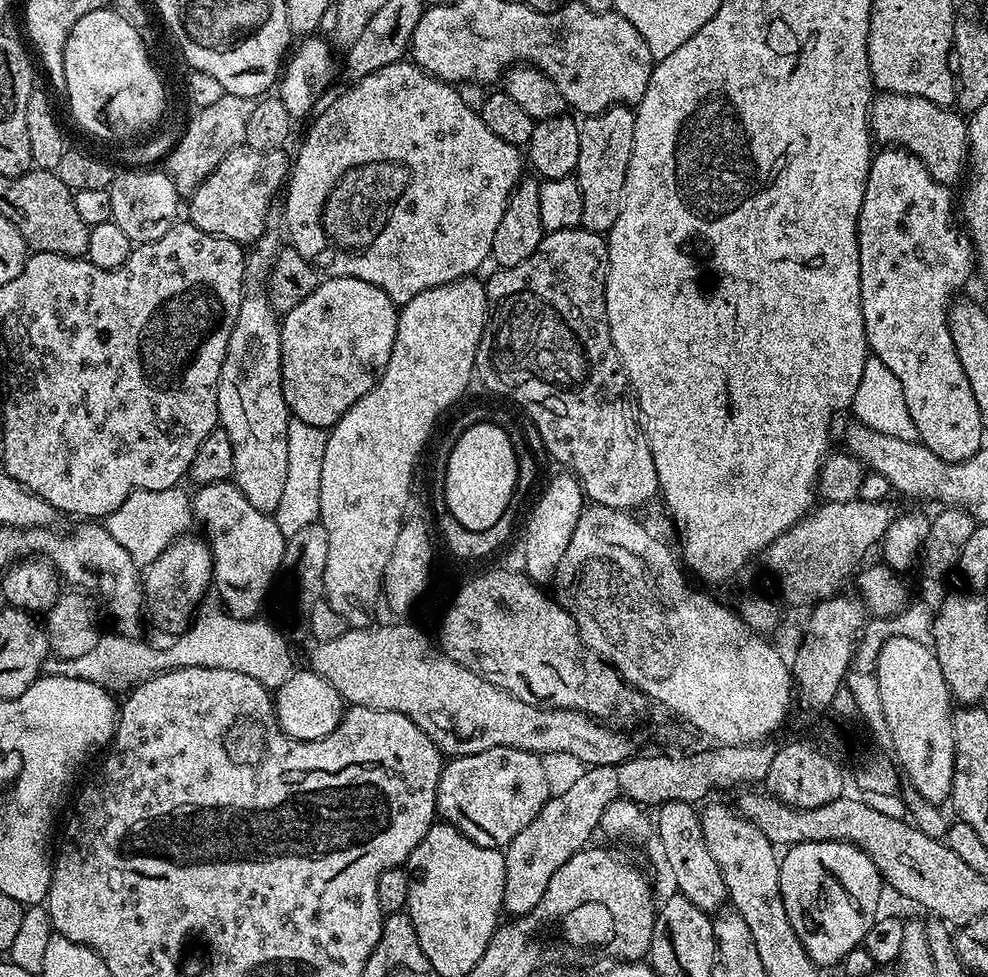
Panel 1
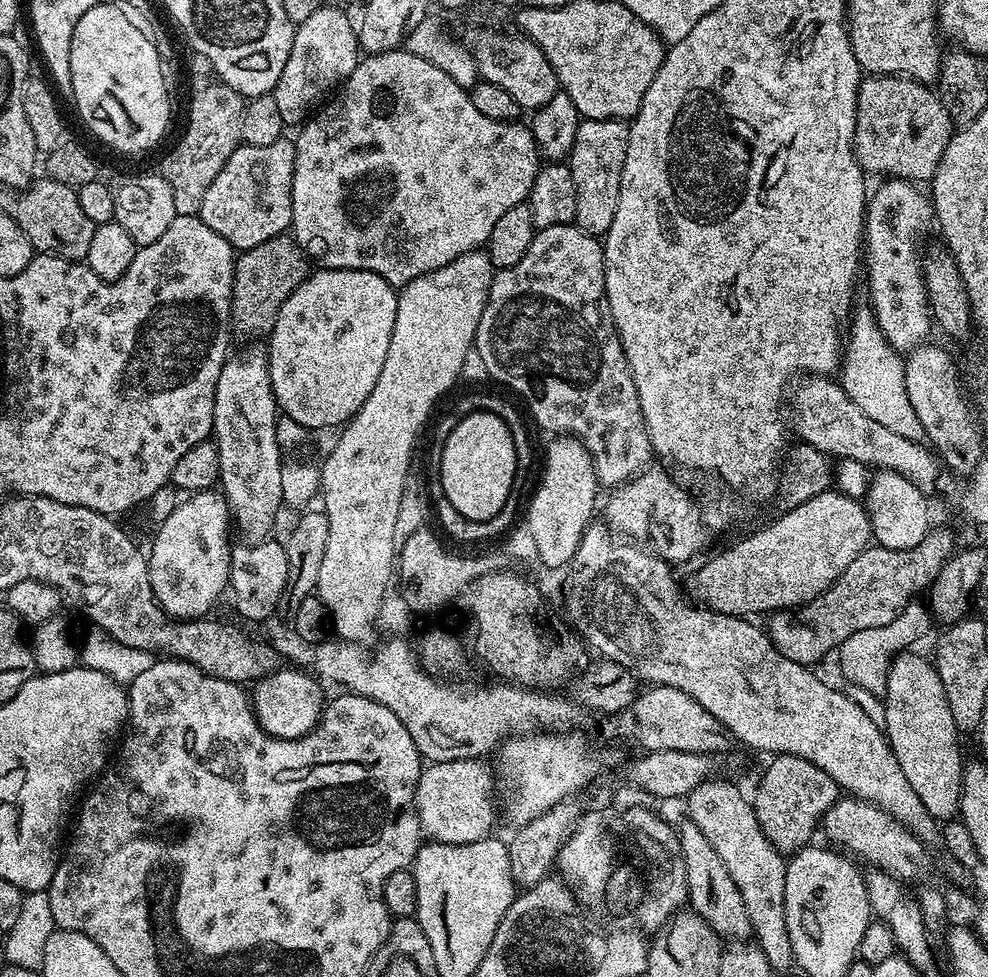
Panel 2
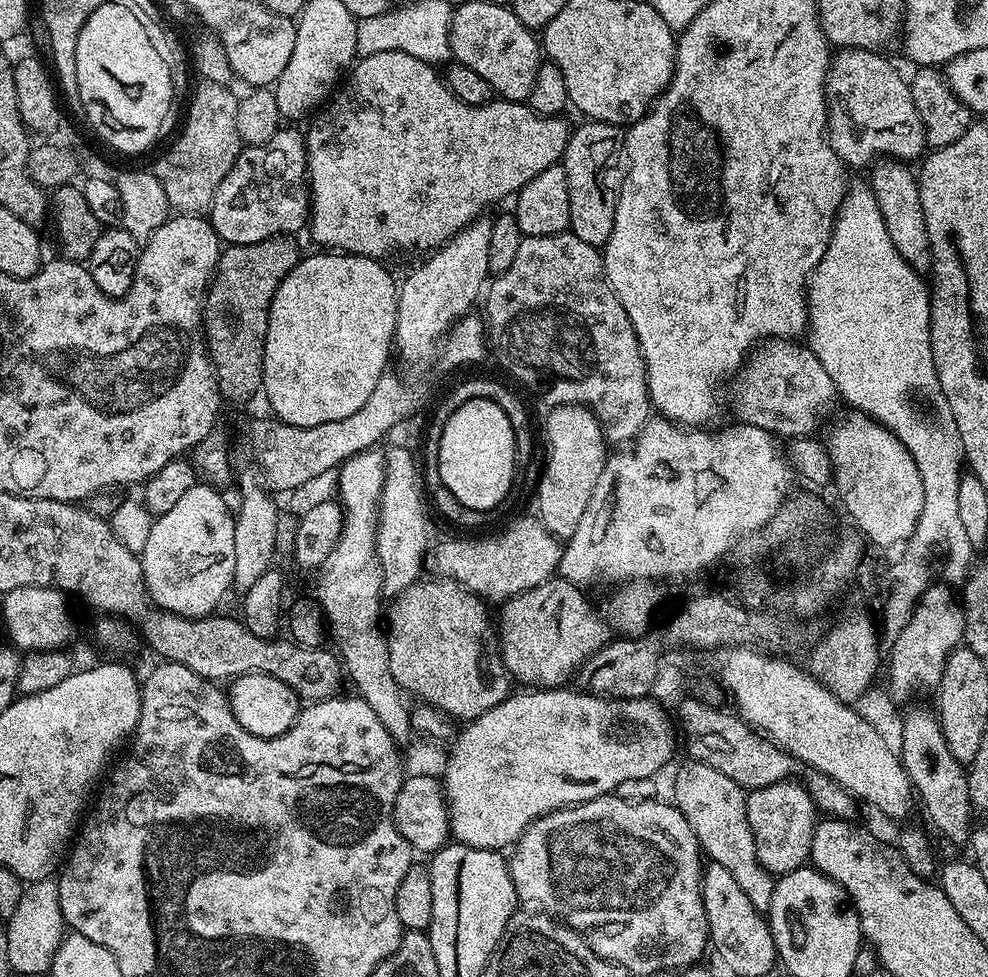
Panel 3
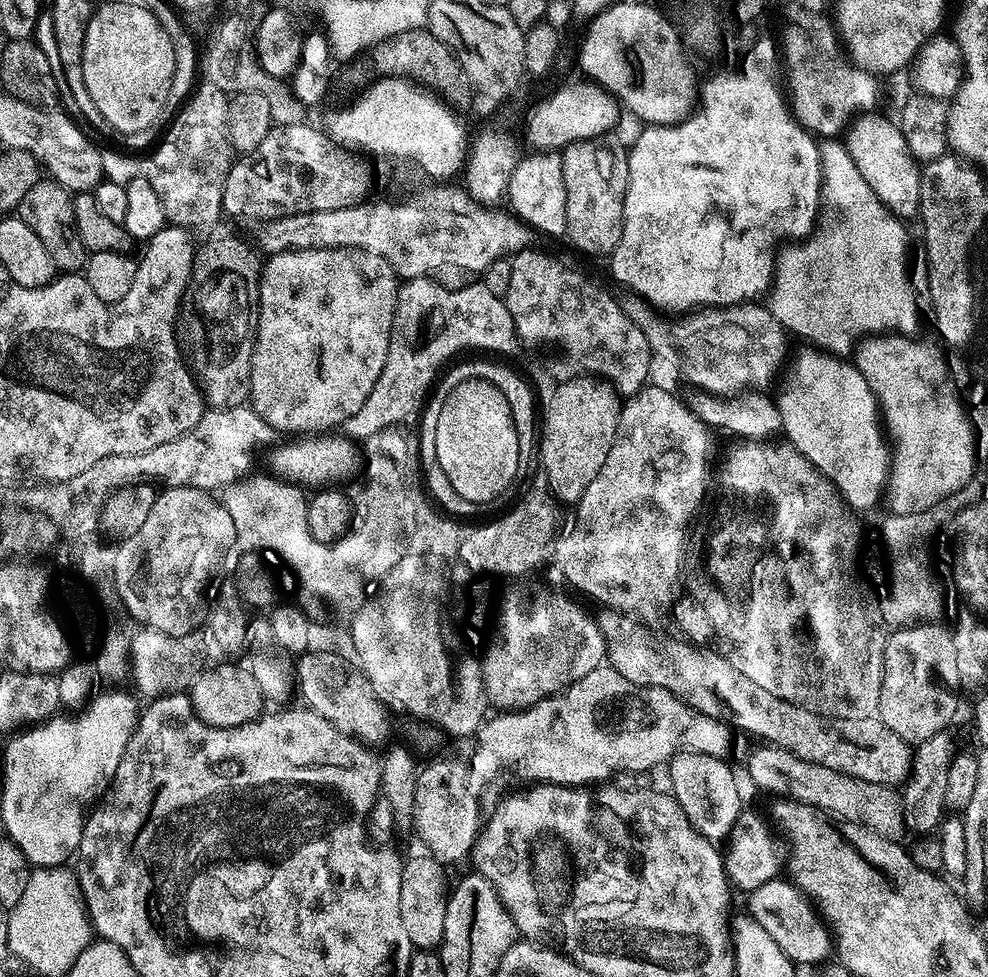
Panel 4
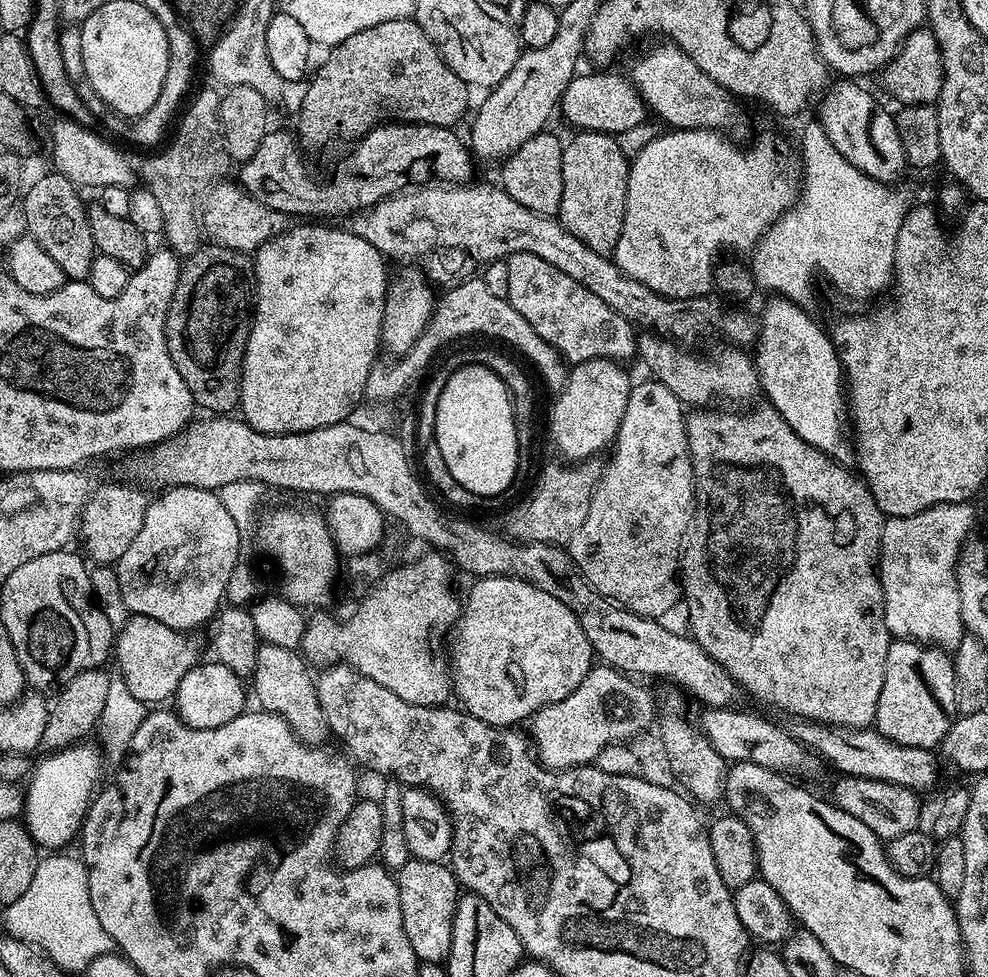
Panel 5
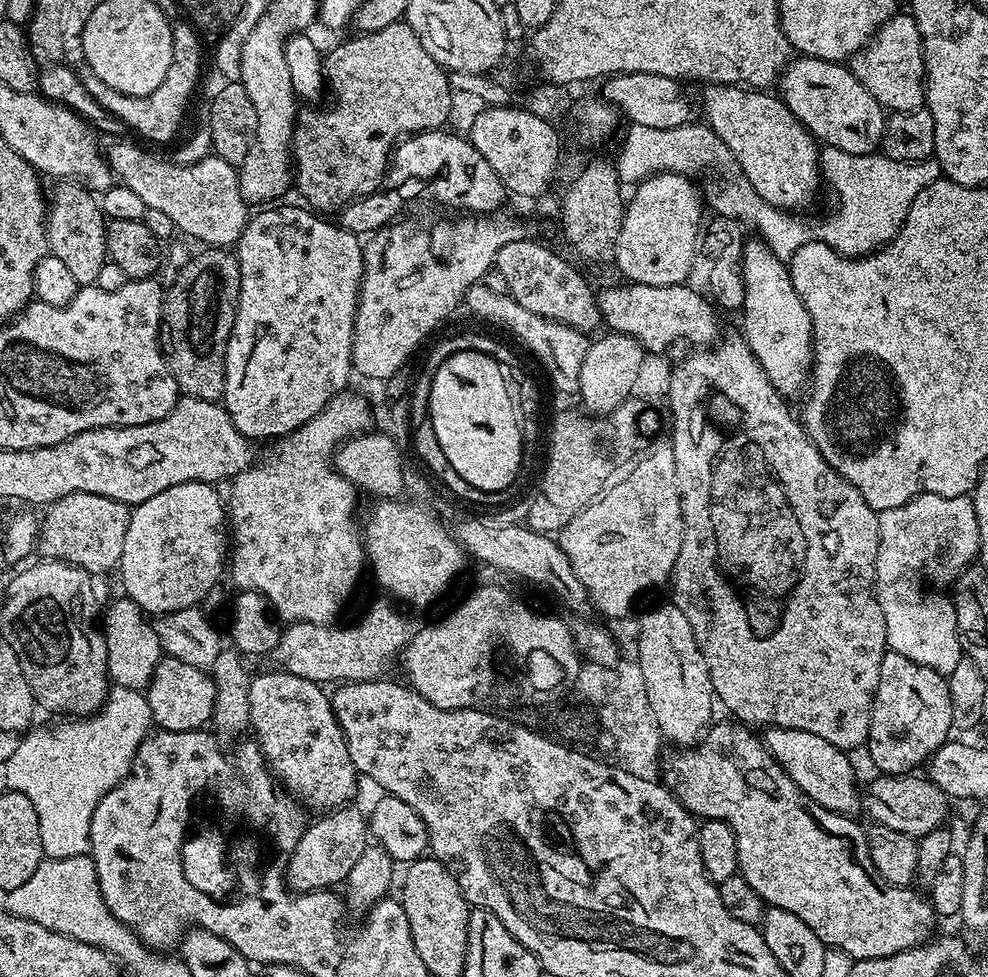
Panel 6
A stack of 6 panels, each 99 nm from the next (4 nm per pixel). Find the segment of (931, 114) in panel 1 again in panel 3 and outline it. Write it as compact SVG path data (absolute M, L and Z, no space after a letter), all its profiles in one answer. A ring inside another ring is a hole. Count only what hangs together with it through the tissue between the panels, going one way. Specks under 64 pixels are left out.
M841 48L835 53L832 66L828 69L827 138L840 161L849 169L864 167L867 169L881 158L916 162L926 152L924 122L914 104L911 83L906 76L904 80L903 74L884 56L887 55L880 52L867 52L865 48Z

